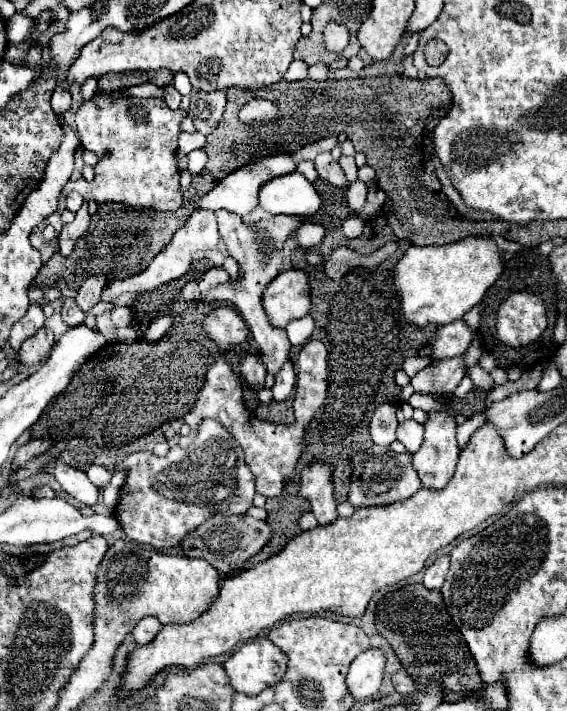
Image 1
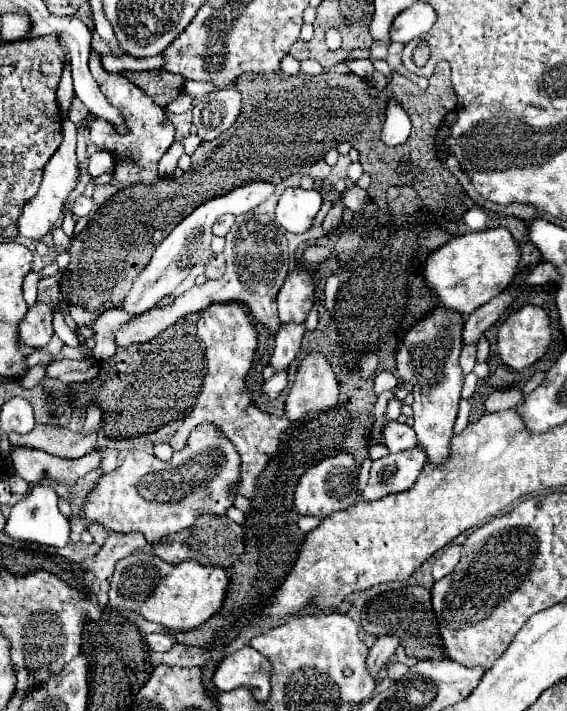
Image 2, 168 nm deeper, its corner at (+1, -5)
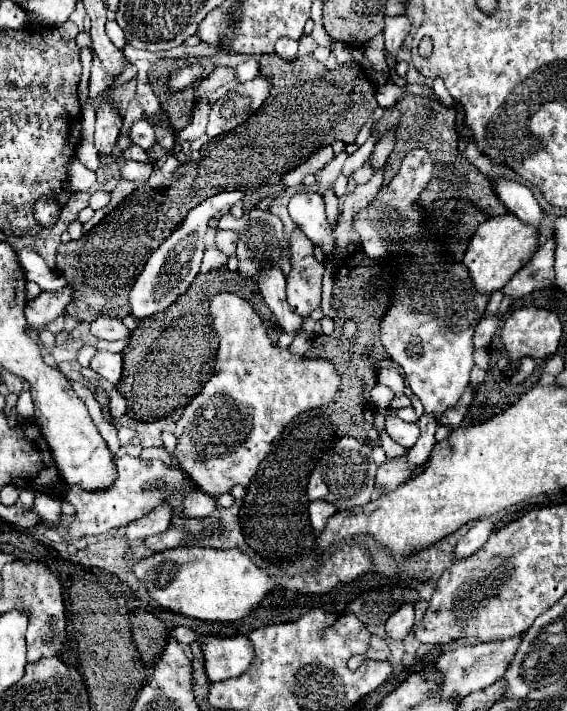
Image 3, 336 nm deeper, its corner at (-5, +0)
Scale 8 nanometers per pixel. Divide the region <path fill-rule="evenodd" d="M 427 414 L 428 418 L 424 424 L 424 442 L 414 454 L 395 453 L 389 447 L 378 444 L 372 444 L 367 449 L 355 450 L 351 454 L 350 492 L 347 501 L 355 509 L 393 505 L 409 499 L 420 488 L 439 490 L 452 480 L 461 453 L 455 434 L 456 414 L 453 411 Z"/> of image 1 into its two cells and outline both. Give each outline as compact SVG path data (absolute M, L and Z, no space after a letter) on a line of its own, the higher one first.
M453 411L427 414L428 418L424 424L424 442L414 454L411 454L411 459L416 474L420 478L421 488L439 490L452 480L461 453L455 434L456 414Z
M372 444L363 450L355 450L350 458L350 492L348 503L355 509L363 507L385 507L405 501L421 488L420 478L412 465L411 454L395 453L389 447Z

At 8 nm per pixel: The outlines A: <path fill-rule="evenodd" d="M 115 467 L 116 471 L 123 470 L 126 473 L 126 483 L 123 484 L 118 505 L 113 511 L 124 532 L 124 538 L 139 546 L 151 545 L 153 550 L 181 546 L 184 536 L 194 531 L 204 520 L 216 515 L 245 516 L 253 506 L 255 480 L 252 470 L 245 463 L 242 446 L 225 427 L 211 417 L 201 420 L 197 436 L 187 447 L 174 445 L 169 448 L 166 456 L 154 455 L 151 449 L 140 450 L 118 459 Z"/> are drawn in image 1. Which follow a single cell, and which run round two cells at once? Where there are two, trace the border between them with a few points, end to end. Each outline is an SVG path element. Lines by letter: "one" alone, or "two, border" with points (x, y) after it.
A: one

